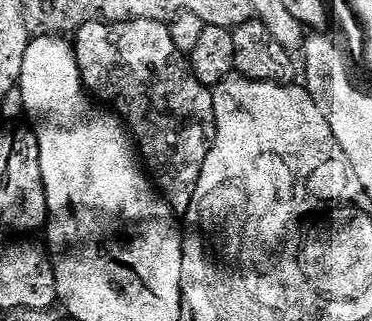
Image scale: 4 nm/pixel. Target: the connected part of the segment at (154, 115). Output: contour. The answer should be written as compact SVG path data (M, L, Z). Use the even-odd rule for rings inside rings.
M161 18L93 21L77 30L72 46L83 87L121 114L140 148L145 170L170 208L175 213L189 211L192 197L196 197L200 169L204 169L204 161L214 142L214 92L194 76L189 58L176 47L169 26Z

